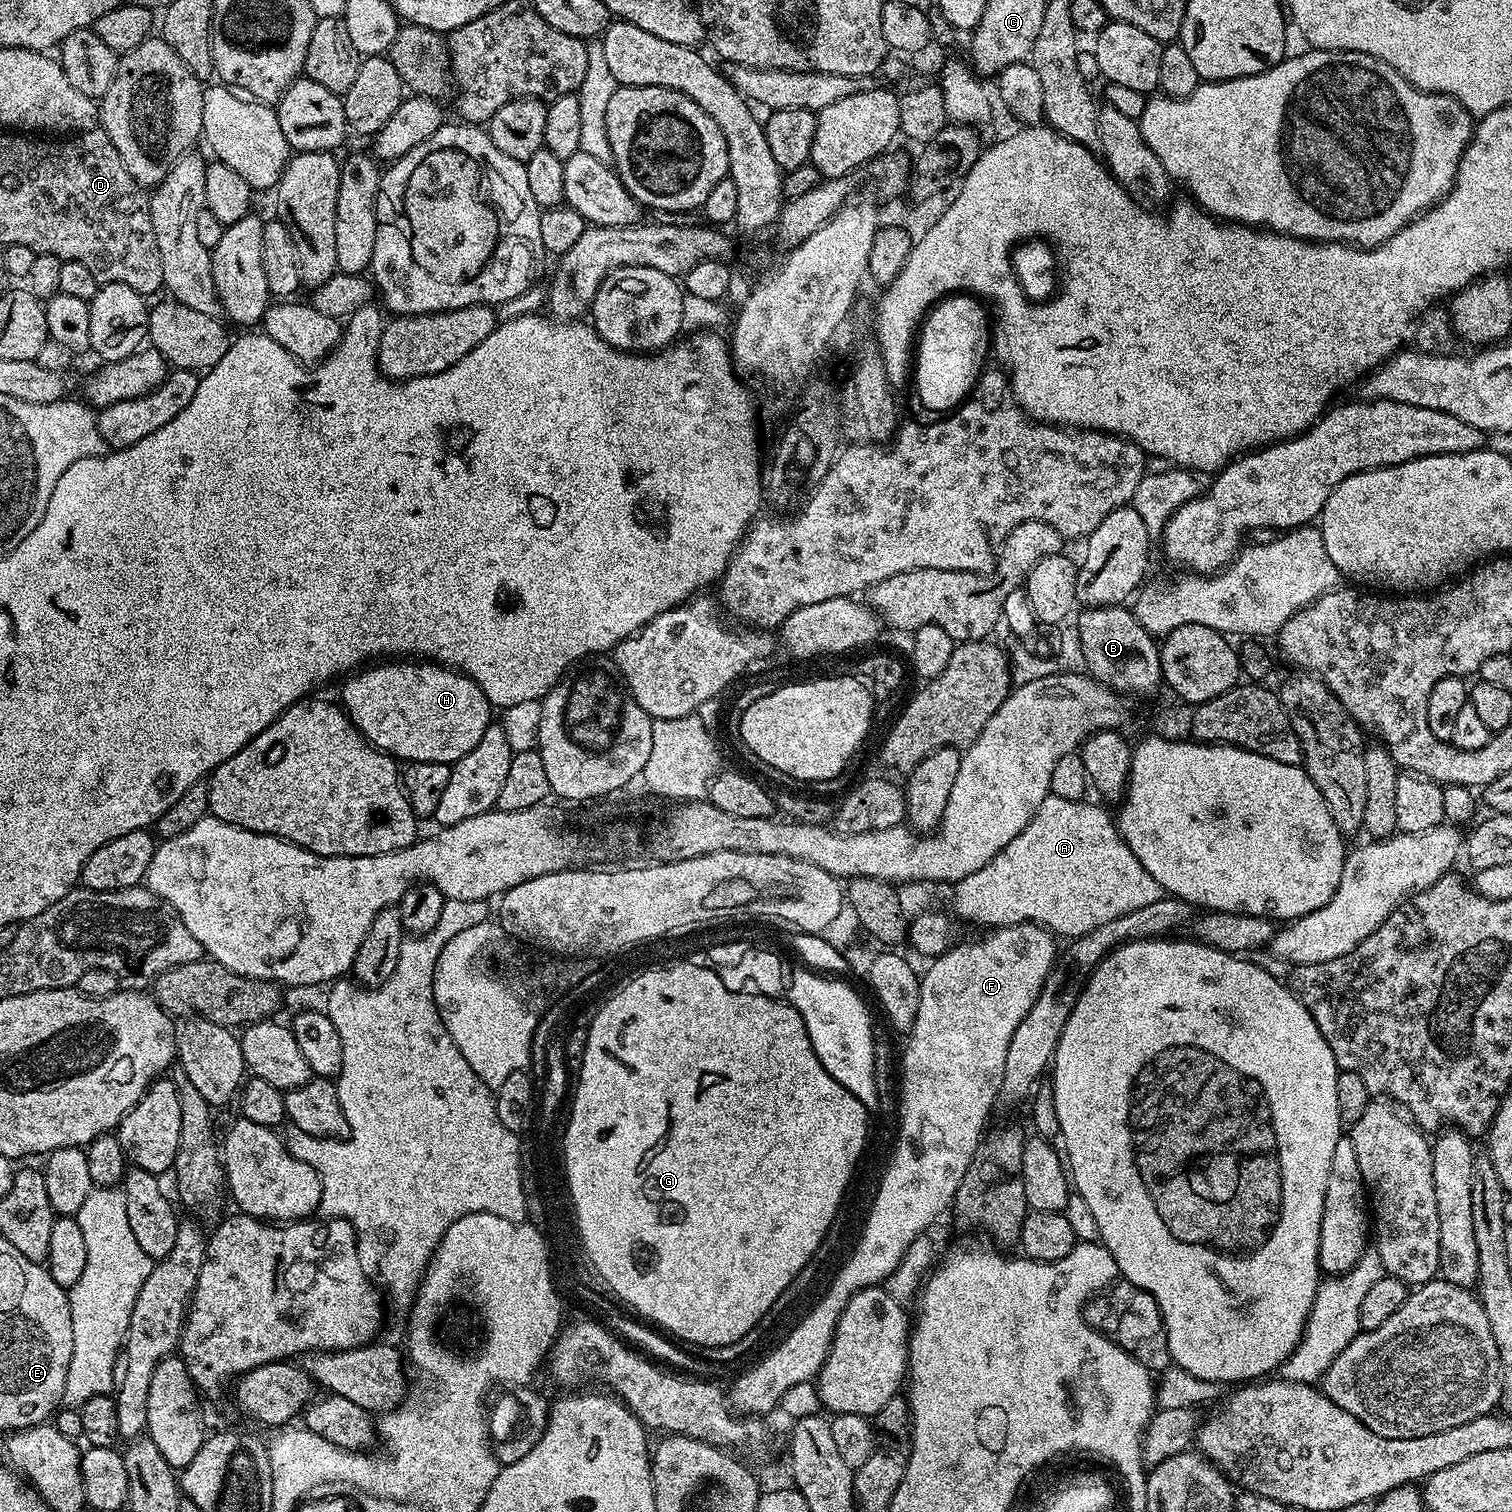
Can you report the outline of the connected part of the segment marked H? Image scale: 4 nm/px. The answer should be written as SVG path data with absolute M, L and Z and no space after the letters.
M435 662L380 663L349 675L338 697L368 743L400 762L453 765L482 742L493 709L470 677Z

